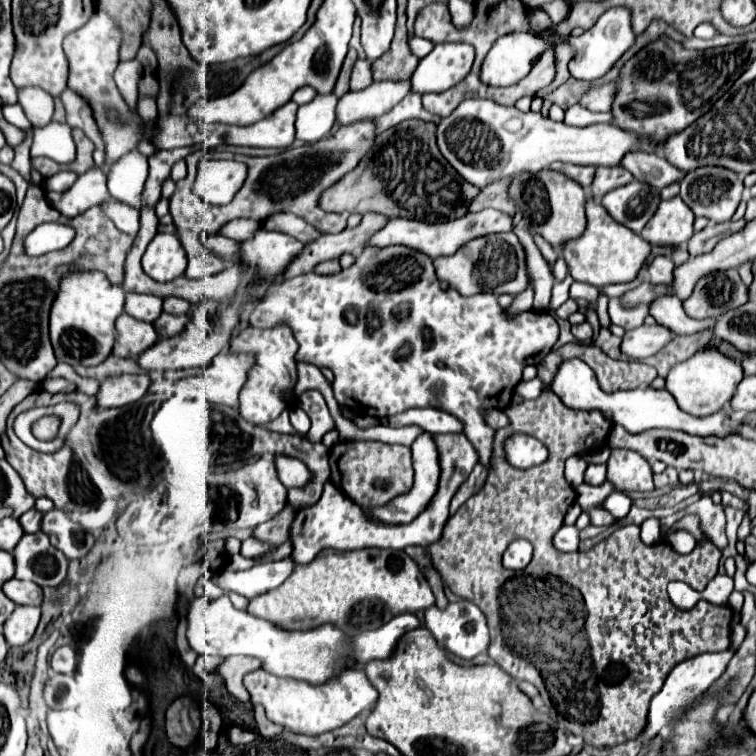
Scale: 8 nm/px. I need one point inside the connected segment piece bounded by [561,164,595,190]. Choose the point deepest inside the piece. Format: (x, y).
(581, 174)

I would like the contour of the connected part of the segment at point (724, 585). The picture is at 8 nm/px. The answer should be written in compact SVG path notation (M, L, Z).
M717 574L701 592L701 598L711 604L727 604L727 598L731 592L733 592L733 578L725 574Z

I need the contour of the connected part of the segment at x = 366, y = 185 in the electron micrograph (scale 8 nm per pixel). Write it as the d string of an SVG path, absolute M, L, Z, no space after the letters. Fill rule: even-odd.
M405 120L395 128L389 128L377 136L377 144L373 146L373 152L361 160L361 164L341 180L341 184L335 184L335 188L329 188L325 196L321 196L321 208L325 212L351 212L351 214L367 214L377 212L383 216L403 216L411 220L421 222L449 222L455 218L461 218L469 214L469 204L481 190L457 174L457 170L441 156L437 144L435 144L435 124L427 124L423 120Z

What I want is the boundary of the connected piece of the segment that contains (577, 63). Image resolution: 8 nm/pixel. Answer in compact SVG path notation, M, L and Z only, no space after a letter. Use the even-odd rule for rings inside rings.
M613 6L609 8L597 24L587 30L583 36L575 38L569 36L569 42L575 46L575 58L569 62L571 76L577 80L597 80L603 78L617 62L619 58L635 44L635 34L631 28L631 10L627 6Z

